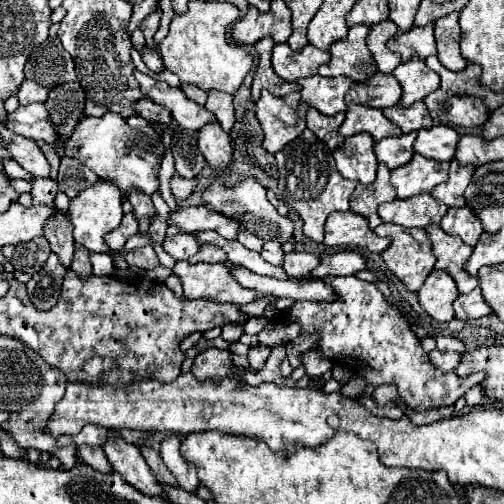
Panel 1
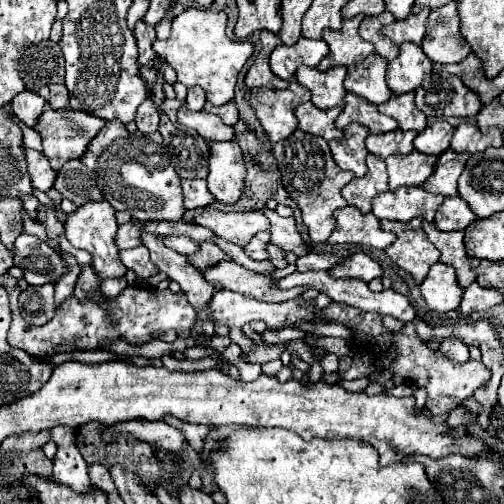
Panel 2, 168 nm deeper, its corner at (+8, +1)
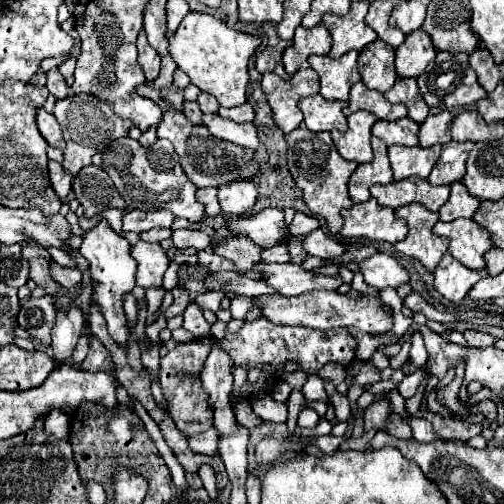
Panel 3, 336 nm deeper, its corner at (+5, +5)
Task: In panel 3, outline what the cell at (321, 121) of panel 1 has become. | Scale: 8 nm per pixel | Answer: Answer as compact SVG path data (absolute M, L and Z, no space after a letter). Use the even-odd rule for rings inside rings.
M319 93L313 97L307 97L299 103L305 119L305 127L309 131L347 131L347 119L343 115L343 101L329 101L323 99Z

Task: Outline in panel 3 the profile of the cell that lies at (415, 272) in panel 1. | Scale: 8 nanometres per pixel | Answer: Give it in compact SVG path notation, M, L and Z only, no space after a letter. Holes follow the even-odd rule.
M409 203L399 207L395 215L409 223L407 237L401 243L395 243L395 249L421 261L429 271L433 271L449 247L447 237L433 233L433 225L439 221L439 213L431 213L419 203Z

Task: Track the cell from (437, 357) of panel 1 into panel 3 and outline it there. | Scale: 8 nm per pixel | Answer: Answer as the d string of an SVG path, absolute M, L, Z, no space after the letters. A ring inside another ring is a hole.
M465 331L463 333L469 347L475 347L475 349L483 349L483 347L489 347L489 345L495 345L497 337L489 335L489 333L481 333L481 331Z

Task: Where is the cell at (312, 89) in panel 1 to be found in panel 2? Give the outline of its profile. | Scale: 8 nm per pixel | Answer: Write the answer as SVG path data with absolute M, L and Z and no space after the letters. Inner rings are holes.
M298 67L296 81L310 89L312 103L318 109L330 109L330 107L342 107L344 105L344 79L346 79L346 67L334 67L330 71L318 71L312 67Z

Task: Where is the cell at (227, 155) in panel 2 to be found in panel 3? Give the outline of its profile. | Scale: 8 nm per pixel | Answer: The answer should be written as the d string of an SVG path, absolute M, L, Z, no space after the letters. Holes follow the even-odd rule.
M233 181L219 187L219 203L227 215L245 215L255 205L259 193L253 181Z

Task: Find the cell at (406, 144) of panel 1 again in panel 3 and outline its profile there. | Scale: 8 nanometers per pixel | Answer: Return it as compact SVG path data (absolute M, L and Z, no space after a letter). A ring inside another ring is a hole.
M403 117L403 119L397 119L397 121L377 121L373 125L373 135L383 139L387 145L417 145L417 131L419 131L419 125L409 119L409 117Z

